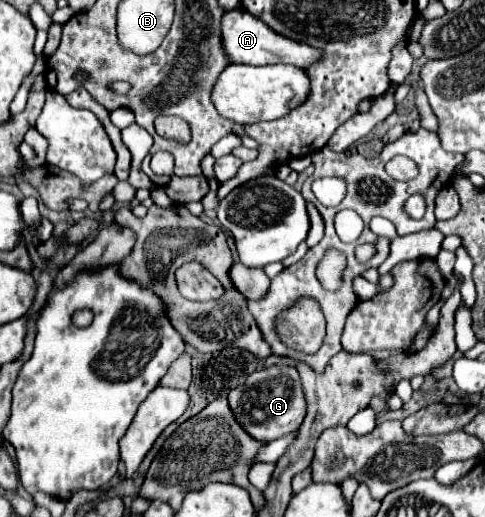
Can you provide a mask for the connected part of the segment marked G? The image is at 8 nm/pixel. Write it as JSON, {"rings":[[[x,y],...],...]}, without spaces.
{"rings":[[[271,366],[255,370],[241,386],[235,386],[227,398],[229,408],[241,428],[251,438],[263,444],[295,432],[299,428],[299,422],[303,422],[303,414],[307,412],[303,392],[299,390],[299,374],[295,374],[295,366]]]}

